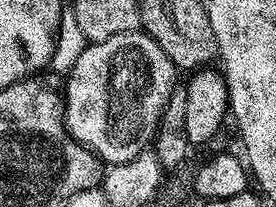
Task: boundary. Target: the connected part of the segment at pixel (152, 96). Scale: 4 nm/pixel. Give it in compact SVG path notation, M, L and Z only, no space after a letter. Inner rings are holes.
M134 32L132 34L120 34L119 36L111 36L111 40L106 42L90 42L86 45L83 56L79 56L79 60L75 60L75 64L70 68L67 77L63 82L63 97L65 99L65 129L68 130L70 136L74 138L80 146L85 146L92 154L96 154L105 164L116 164L119 162L130 162L135 156L139 156L154 141L157 125L161 122L161 113L167 104L167 100L171 96L175 85L175 67L173 62L167 56L167 52L163 52L163 48L159 48L159 44L150 34L144 32Z

